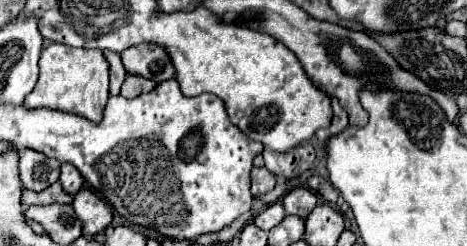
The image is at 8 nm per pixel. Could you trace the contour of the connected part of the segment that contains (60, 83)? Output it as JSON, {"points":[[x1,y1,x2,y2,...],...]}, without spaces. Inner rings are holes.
{"points":[[49,44,41,52,39,80,33,92,25,98,25,106,35,110,37,106,79,114,91,122,103,120,103,110,109,100,109,64,99,50,79,50,63,44]]}

